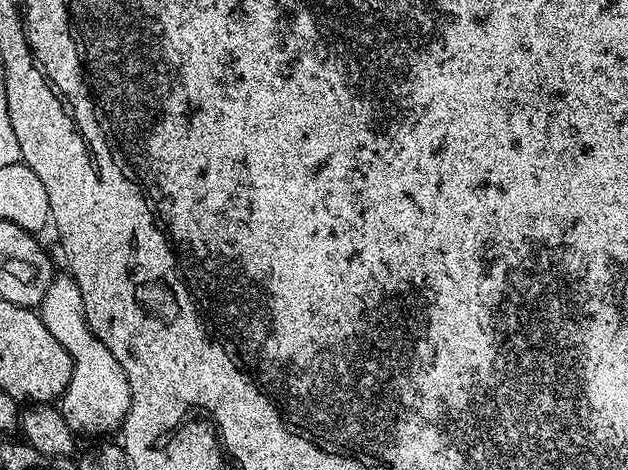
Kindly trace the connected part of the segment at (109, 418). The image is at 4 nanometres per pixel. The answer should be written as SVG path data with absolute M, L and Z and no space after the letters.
M69 274L52 277L37 311L49 334L65 347L72 360L70 384L59 402L66 425L77 436L116 433L127 420L131 408L131 387L124 367L89 328L88 316L84 312L81 292L75 280Z

